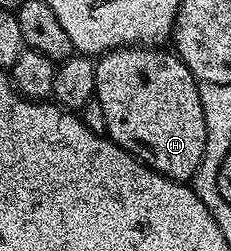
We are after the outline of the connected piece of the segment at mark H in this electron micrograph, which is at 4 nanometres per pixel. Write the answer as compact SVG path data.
M142 45L140 47L118 47L115 51L106 51L104 55L100 56L96 60L97 68L95 69L95 89L93 90L93 94L95 98L99 101L99 105L103 105L105 108L103 109L103 121L105 122L105 135L108 138L113 140L115 145L119 145L123 148L127 153L131 153L140 161L143 165L147 165L151 169L155 169L159 172L160 175L165 175L168 179L175 179L178 181L189 181L192 180L193 174L195 173L195 169L199 169L199 161L203 161L203 145L207 145L207 125L203 125L203 105L199 105L199 81L194 77L192 73L187 69L187 65L184 63L182 59L177 58L176 54L172 50L169 51L161 51L165 49L158 49L153 45Z

